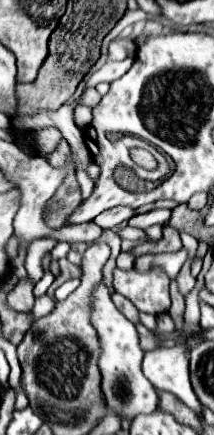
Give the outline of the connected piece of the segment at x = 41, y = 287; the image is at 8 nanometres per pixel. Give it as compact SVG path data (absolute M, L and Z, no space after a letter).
M46 269L46 273L44 273L44 277L36 283L36 287L34 287L34 295L36 297L42 297L46 291L48 291L48 287L52 285L52 281L54 281L54 275L50 273L50 269Z

